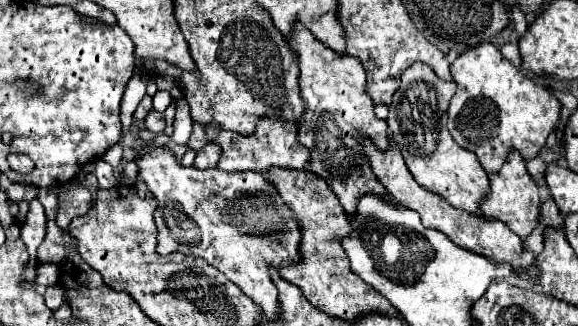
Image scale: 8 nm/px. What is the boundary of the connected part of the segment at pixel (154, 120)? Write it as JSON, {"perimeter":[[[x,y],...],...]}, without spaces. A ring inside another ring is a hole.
{"perimeter":[[[152,109],[152,111],[146,115],[144,123],[146,123],[146,129],[148,129],[148,131],[152,131],[154,135],[158,135],[158,133],[162,133],[162,131],[166,129],[164,113],[160,113],[160,111],[156,111],[156,109]]]}

